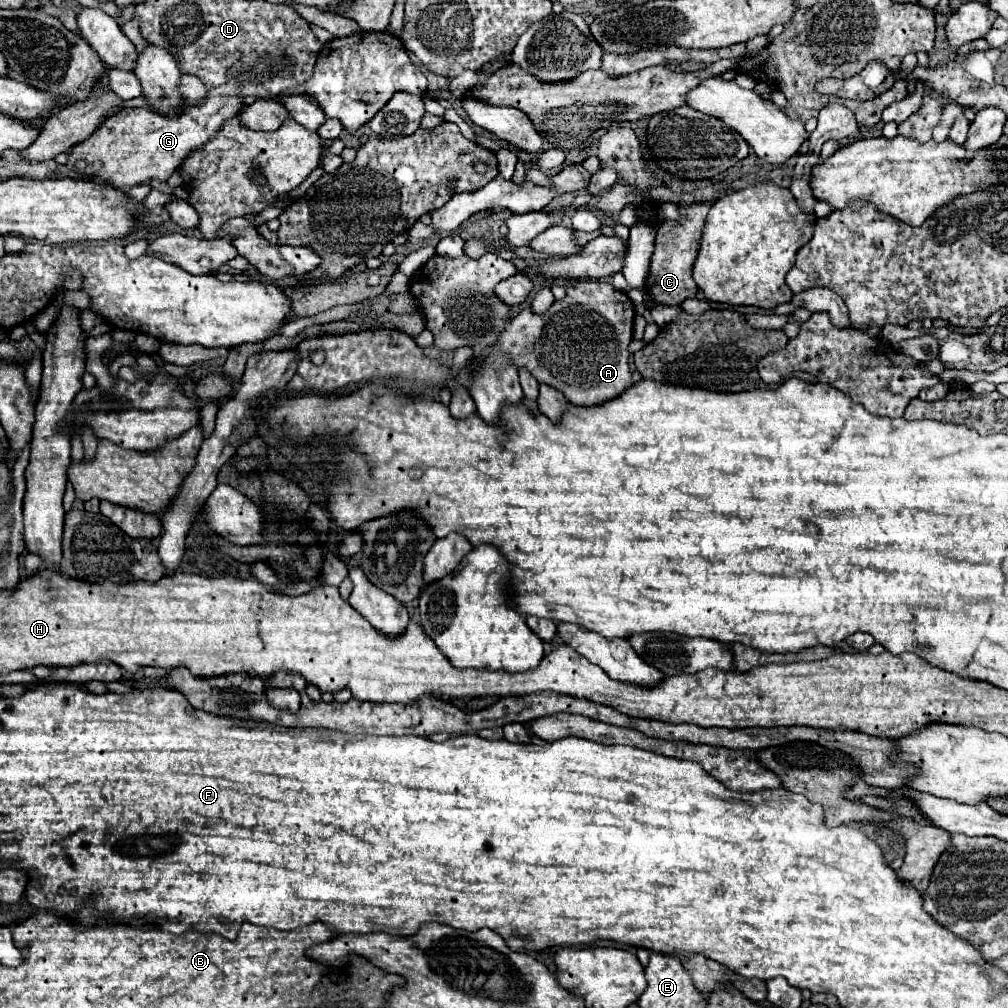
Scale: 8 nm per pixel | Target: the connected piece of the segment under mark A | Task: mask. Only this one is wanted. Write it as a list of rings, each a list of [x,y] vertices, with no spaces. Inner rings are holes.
[[[577,281],[575,285],[567,287],[567,295],[561,301],[555,301],[543,315],[537,315],[531,309],[523,309],[519,315],[511,317],[489,351],[509,355],[517,369],[527,369],[539,383],[561,391],[571,405],[595,407],[619,397],[623,391],[633,387],[627,351],[627,345],[633,339],[633,317],[633,303],[625,293],[613,289],[609,283]]]

